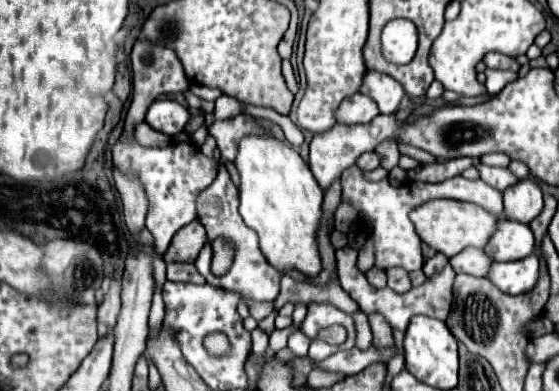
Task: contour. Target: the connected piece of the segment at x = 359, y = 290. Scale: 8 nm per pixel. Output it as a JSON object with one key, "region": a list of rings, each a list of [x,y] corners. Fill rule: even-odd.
{"region":[[[343,247],[337,251],[337,269],[339,269],[339,283],[341,287],[349,293],[351,299],[357,301],[359,309],[365,313],[365,315],[371,315],[371,313],[381,313],[385,317],[385,321],[393,327],[393,329],[399,329],[401,333],[407,329],[409,325],[409,319],[413,315],[427,315],[429,317],[441,317],[443,321],[447,319],[449,315],[449,307],[451,307],[451,287],[453,287],[453,279],[455,279],[455,271],[453,267],[447,263],[443,271],[439,271],[437,275],[429,277],[421,287],[413,287],[411,291],[407,291],[405,295],[397,295],[395,291],[389,291],[389,287],[385,289],[375,289],[369,285],[369,281],[365,279],[363,273],[357,271],[355,267],[355,261],[357,261],[357,251],[353,247]]]}

